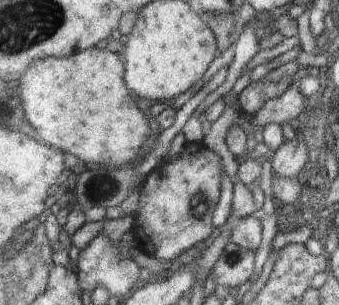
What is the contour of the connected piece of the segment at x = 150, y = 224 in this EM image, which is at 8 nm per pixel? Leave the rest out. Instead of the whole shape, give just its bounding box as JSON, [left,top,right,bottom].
[132,144,226,260]

